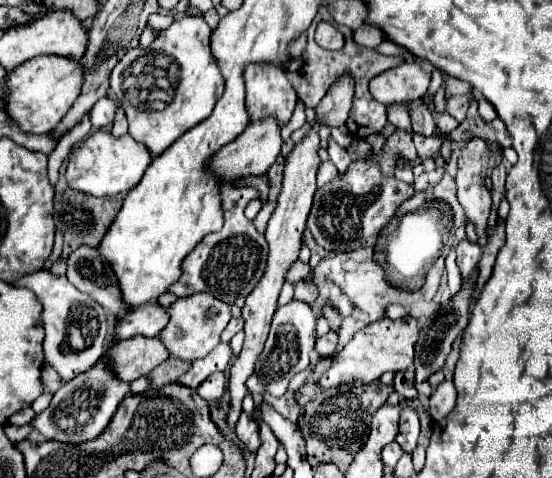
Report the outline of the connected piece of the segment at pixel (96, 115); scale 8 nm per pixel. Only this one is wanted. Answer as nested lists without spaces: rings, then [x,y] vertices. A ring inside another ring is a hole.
[[[103,97],[101,101],[97,101],[97,105],[93,105],[93,109],[89,111],[93,129],[103,129],[103,127],[111,125],[113,115],[115,115],[115,101],[111,101],[109,97]]]

